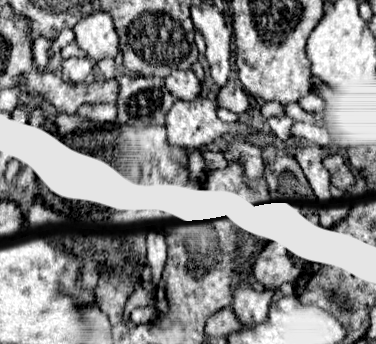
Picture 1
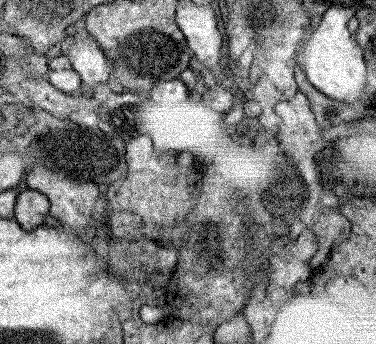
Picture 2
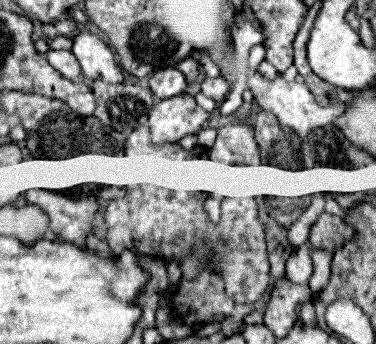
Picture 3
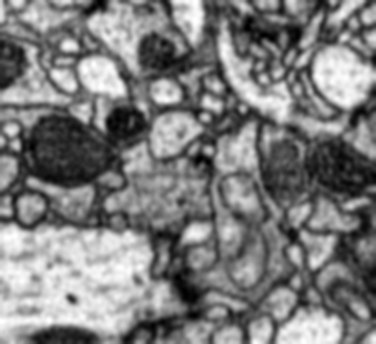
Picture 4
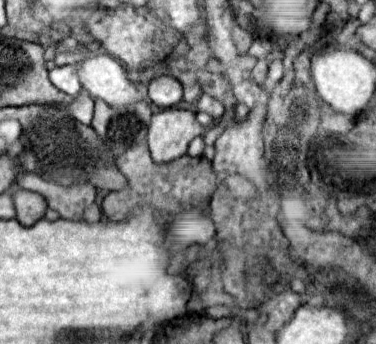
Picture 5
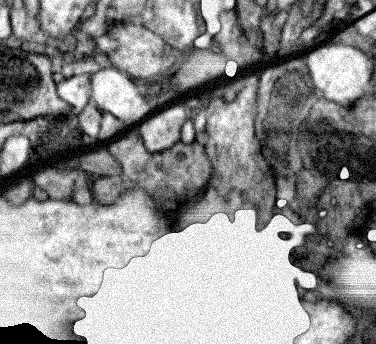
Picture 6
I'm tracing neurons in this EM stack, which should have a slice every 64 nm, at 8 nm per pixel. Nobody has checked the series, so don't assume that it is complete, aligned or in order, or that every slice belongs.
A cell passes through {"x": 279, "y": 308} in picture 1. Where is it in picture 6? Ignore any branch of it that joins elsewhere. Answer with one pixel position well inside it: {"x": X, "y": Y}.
{"x": 316, "y": 330}

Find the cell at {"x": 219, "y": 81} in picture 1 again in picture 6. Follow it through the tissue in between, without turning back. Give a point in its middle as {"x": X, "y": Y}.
{"x": 176, "y": 21}

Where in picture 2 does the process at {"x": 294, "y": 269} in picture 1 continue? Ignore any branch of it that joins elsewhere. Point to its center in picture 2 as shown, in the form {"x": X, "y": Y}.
{"x": 285, "y": 272}

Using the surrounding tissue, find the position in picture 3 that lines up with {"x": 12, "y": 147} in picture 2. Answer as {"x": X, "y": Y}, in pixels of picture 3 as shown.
{"x": 12, "y": 138}

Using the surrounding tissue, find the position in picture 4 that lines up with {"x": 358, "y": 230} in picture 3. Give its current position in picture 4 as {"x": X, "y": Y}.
{"x": 358, "y": 222}

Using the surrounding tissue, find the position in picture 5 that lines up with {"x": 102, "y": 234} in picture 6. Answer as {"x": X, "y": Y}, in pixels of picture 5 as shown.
{"x": 110, "y": 248}

